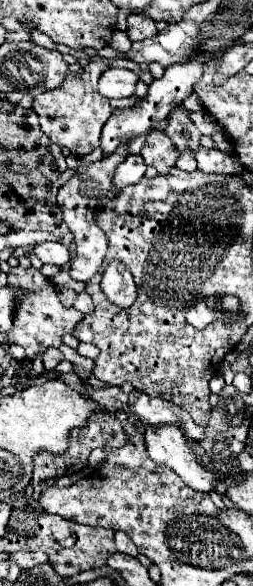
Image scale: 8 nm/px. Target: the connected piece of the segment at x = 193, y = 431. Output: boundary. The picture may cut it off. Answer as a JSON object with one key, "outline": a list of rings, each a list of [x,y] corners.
{"outline":[[[133,389],[129,393],[129,405],[127,405],[129,413],[133,417],[137,417],[143,425],[165,425],[165,423],[173,423],[177,427],[183,427],[185,433],[189,437],[193,437],[195,441],[201,441],[205,437],[205,429],[199,427],[187,411],[183,411],[181,407],[173,405],[171,401],[165,399],[157,399],[157,397],[149,397],[147,393],[141,393],[137,389]]]}

